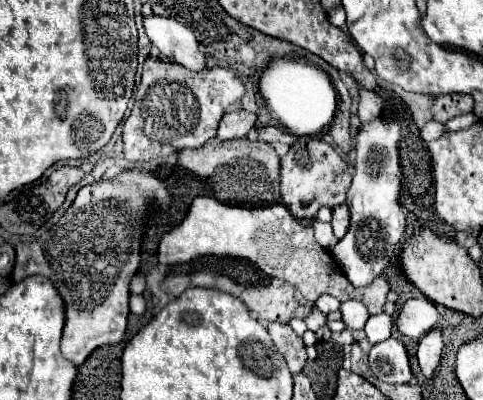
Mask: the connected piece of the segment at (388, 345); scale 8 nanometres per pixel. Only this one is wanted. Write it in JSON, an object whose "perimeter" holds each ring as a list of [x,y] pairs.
{"perimeter":[[[395,337],[373,345],[369,351],[369,365],[373,375],[385,383],[409,383],[413,379],[405,345]]]}

